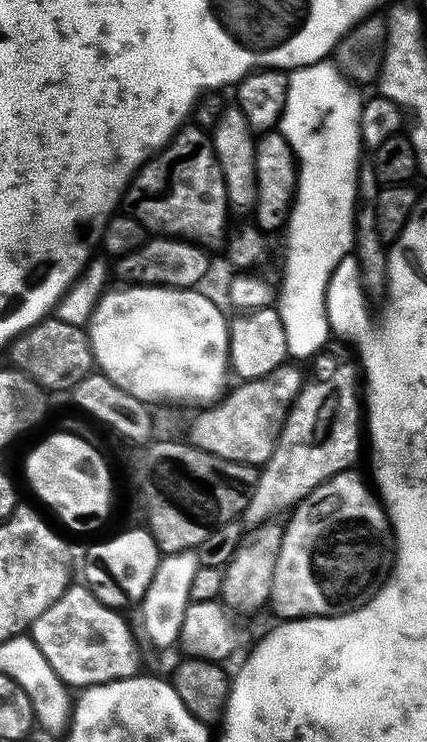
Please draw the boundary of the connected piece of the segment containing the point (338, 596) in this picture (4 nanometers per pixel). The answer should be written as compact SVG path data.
M359 471L343 472L332 480L328 480L322 486L314 490L312 496L307 496L301 504L297 504L291 513L292 521L287 521L284 529L284 541L282 542L282 554L278 554L278 570L274 570L274 590L272 591L271 611L276 611L280 615L281 621L289 620L313 620L319 616L345 616L351 612L356 612L359 608L364 608L375 598L377 592L388 583L392 576L392 571L396 566L396 533L393 531L392 519L388 516L387 509L373 485L368 484L359 476Z

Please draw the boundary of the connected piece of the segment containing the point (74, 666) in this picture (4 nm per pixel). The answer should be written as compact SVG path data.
M70 586L38 622L30 629L32 641L46 654L46 662L54 666L54 674L62 678L62 682L72 690L83 690L102 686L103 684L113 684L119 680L129 680L141 675L140 650L141 645L137 643L133 632L133 625L127 620L124 621L119 611L114 608L107 608L103 602L94 595L92 589L87 586Z

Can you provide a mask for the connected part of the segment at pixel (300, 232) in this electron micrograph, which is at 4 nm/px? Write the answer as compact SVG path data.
M325 62L315 64L309 68L298 68L291 73L288 82L288 97L286 98L286 110L280 119L278 128L284 133L286 142L291 146L296 156L298 165L298 179L296 182L295 199L292 201L292 212L288 215L286 233L288 232L288 245L284 248L284 305L279 305L278 311L286 326L286 342L288 343L288 355L293 361L305 362L311 356L316 356L328 344L328 339L333 339L334 333L328 321L328 287L334 270L338 270L345 263L344 260L353 255L356 247L356 211L357 192L359 190L359 172L362 167L360 152L362 153L362 141L360 139L360 119L364 113L365 101L360 100L357 89L349 82L348 78L336 67L335 63Z

